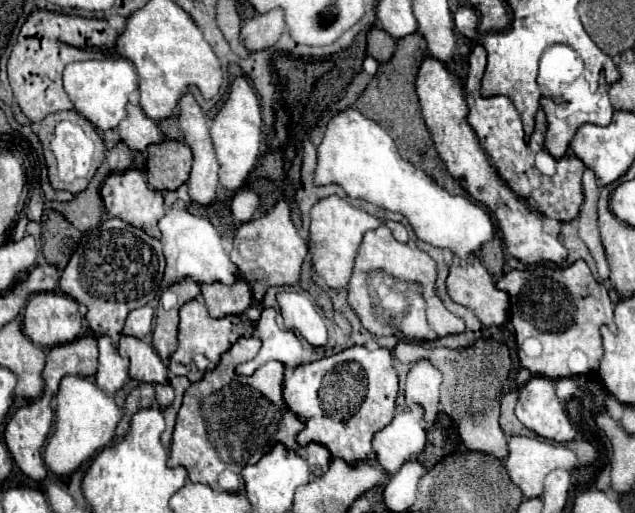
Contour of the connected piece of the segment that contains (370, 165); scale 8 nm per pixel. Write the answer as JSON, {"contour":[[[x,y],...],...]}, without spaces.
{"contour":[[[356,108],[336,114],[328,122],[322,144],[317,148],[314,184],[338,184],[350,198],[360,198],[406,216],[416,236],[436,248],[454,252],[460,260],[476,254],[482,244],[494,238],[490,214],[466,196],[452,196],[440,188],[428,174],[400,158],[394,140],[374,120],[362,116]]]}

